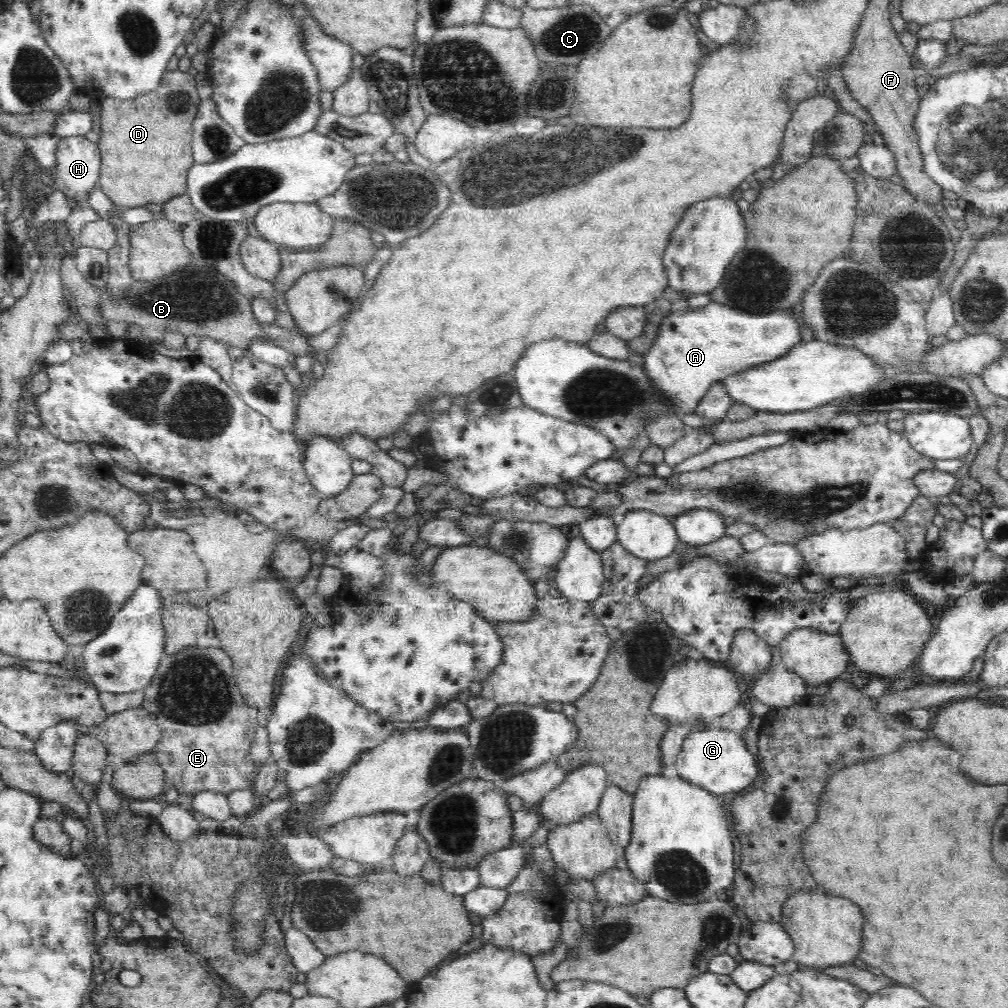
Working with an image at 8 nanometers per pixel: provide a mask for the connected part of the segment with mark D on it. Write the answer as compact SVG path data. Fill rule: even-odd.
M175 69L164 73L156 90L144 96L135 96L132 100L114 97L99 100L101 115L97 145L101 154L101 169L98 186L114 206L126 210L150 203L162 205L174 196L187 193L186 174L188 168L195 164L190 152L193 120L203 101L198 97L195 82L196 79L189 73Z

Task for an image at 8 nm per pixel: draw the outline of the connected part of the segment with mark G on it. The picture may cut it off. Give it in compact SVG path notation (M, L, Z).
M711 727L690 733L675 757L673 772L676 776L700 786L712 794L726 794L730 790L744 790L757 777L756 757L746 749L741 735L724 728Z

